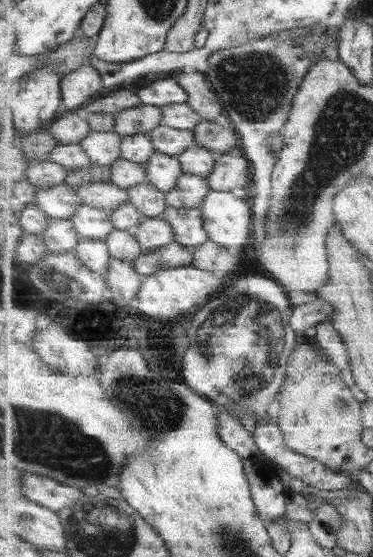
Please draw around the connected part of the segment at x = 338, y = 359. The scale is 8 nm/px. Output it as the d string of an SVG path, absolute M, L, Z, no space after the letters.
M324 320L317 326L316 338L318 345L328 357L330 362L343 369L344 381L347 381L353 389L357 389L357 381L351 368L350 356L343 335L336 329L332 320Z

